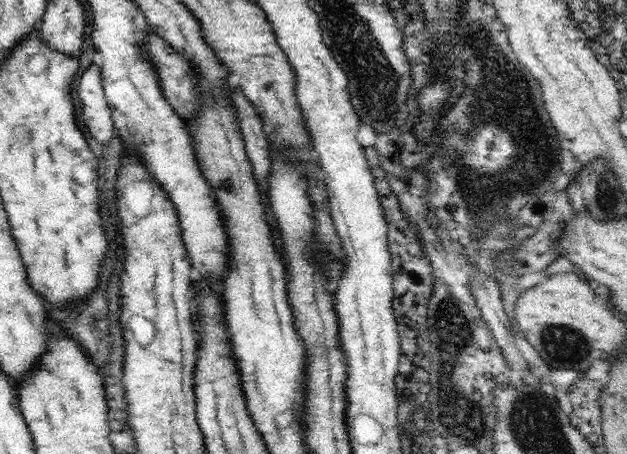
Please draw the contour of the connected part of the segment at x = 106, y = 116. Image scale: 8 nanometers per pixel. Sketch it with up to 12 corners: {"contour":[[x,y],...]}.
{"contour":[[95,61],[78,81],[82,117],[94,139],[114,138],[100,64]]}

